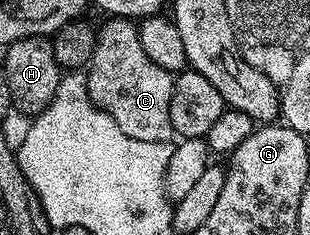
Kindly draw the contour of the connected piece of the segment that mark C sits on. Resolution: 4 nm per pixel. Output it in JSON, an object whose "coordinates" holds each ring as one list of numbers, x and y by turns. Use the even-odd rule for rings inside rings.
{"coordinates":[[112,17,97,30,95,51,87,74,87,90,95,105,103,110,133,140,167,142,172,137,169,100,175,78,165,68,157,68,145,48,141,48,139,27,130,18],[170,136,170,137,169,137]]}

